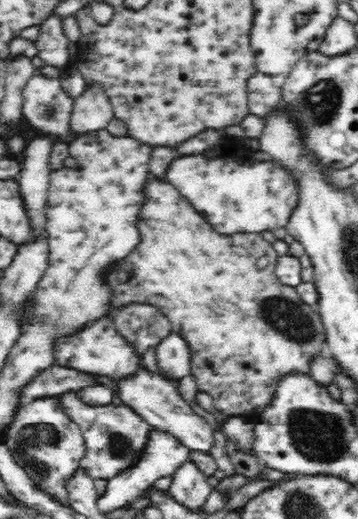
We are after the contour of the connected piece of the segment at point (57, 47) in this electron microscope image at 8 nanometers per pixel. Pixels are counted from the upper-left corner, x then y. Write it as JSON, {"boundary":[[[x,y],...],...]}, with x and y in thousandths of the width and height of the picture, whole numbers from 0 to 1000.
{"boundary":[[[134,33],[112,46],[112,66],[92,87],[115,123],[182,131],[196,119],[190,106],[193,77],[173,58],[173,40]]]}

